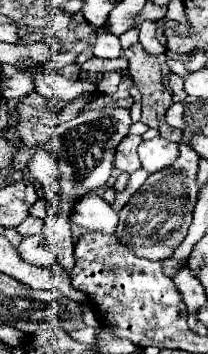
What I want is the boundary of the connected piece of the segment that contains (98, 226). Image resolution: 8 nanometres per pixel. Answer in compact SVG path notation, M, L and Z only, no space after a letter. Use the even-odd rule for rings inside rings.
M86 192L74 204L70 220L88 232L114 232L118 224L118 214L110 204L96 192Z

